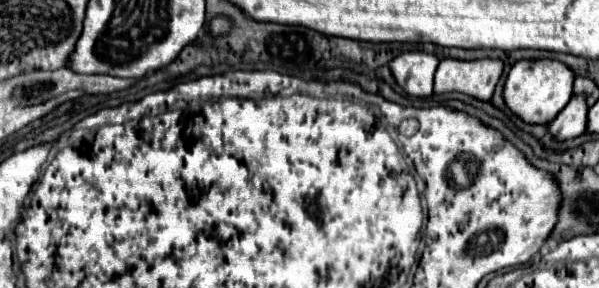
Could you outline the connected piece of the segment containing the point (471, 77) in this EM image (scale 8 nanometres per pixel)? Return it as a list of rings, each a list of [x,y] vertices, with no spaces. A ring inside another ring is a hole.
[[[442,59],[436,77],[434,93],[464,93],[478,101],[488,101],[494,93],[494,87],[502,75],[502,61],[498,59],[476,59],[476,61],[458,61]]]

